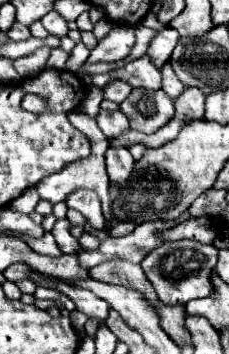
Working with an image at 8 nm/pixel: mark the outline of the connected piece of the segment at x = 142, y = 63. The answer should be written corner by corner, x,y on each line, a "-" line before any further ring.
144,55
144,57
136,59
136,61
130,61
120,69
114,69
114,71
108,71
108,73
100,73
100,75
90,75
90,83
94,87
104,87
114,79
122,79
132,87
144,87
144,89
152,89
152,91
160,89
160,85
162,85
160,69
156,69
150,63
148,55

